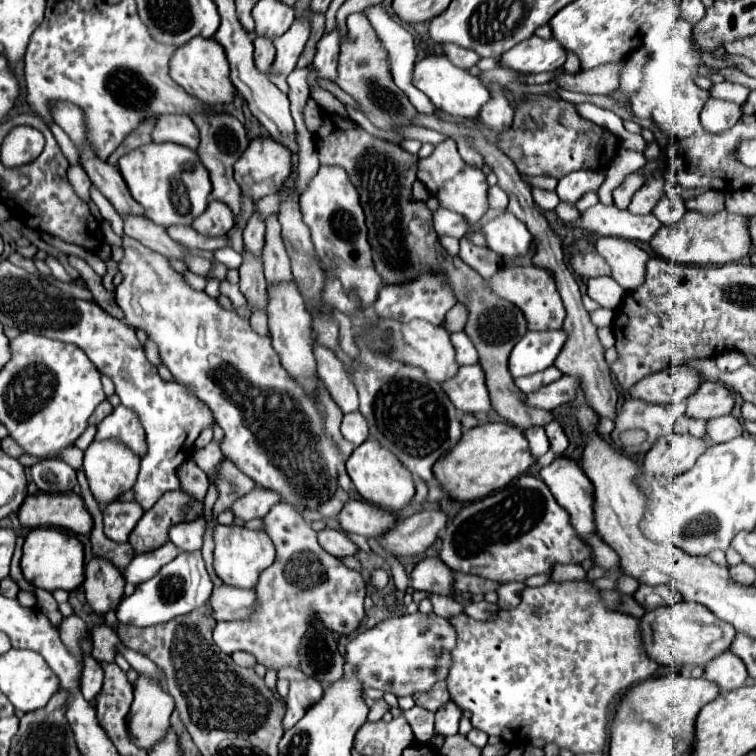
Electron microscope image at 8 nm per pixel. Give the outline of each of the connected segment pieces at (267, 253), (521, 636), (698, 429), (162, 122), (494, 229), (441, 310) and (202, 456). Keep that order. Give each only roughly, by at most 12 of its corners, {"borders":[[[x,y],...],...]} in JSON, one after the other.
{"borders":[[[266,219],[262,249],[268,283],[292,281],[290,259],[280,239],[280,223]],[[588,581],[450,619],[446,677],[506,741],[602,751],[658,669]],[[680,417],[676,433],[706,437],[706,421]],[[160,115],[156,143],[198,149],[198,127],[188,115]],[[512,213],[482,227],[500,257],[524,257],[532,235]],[[436,275],[384,287],[378,317],[442,325],[456,305]],[[212,439],[204,449],[194,451],[194,463],[210,475],[210,467],[222,459]]]}

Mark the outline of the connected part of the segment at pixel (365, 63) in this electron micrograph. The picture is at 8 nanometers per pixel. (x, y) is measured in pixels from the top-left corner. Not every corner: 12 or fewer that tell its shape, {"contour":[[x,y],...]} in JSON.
{"contour":[[364,13],[348,15],[336,83],[376,127],[410,125],[416,109],[394,85]]}

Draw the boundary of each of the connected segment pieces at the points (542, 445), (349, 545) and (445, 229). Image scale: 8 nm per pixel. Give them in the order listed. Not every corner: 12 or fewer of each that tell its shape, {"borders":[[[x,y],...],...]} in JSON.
{"borders":[[[542,427],[528,431],[530,451],[540,459],[550,449]],[[332,527],[318,541],[334,557],[354,557],[360,551],[344,533]],[[440,207],[434,211],[434,229],[438,235],[460,239],[470,225],[462,215]]]}

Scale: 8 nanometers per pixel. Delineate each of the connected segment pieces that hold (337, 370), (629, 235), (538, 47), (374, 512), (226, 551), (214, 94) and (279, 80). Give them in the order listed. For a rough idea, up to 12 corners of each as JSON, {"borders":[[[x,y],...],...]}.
{"borders":[[[312,331],[320,379],[344,413],[358,409],[346,369]],[[596,203],[578,221],[588,233],[650,241],[662,223],[652,213],[632,215]],[[530,37],[502,55],[518,73],[564,65],[556,39]],[[348,501],[338,515],[344,531],[380,539],[394,513]],[[216,525],[214,571],[252,589],[274,563],[264,531]],[[194,37],[170,59],[170,77],[202,103],[234,101],[224,47]],[[306,19],[274,39],[276,61],[270,81],[288,91],[286,77],[310,35]]]}

